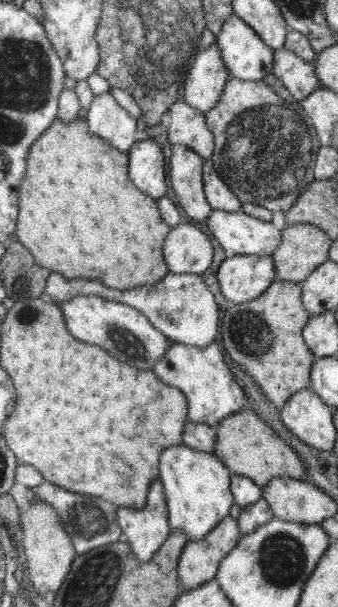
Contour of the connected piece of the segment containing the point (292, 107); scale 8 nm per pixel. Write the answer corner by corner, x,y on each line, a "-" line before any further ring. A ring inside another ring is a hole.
230,78
216,106
206,113
205,123
214,137
215,149
211,156
213,167
240,202
253,202
272,212
280,210
285,213
301,191
314,181
313,166
319,148
317,132
298,102
285,102
264,80
242,81

